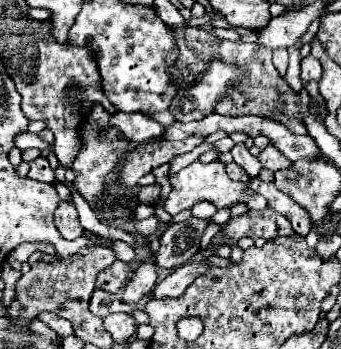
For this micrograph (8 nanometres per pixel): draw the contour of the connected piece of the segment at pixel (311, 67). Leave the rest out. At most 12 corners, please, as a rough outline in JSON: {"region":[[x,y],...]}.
{"region":[[315,56],[301,60],[301,82],[307,86],[323,74],[321,62]]}

